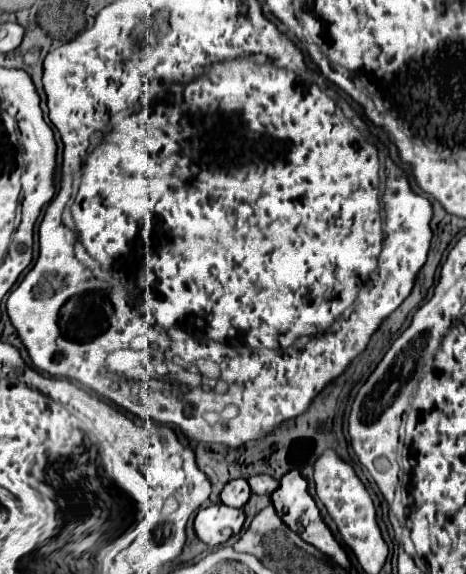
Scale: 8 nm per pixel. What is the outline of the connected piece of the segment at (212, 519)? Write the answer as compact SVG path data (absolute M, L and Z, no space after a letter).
M223 503L211 505L207 509L201 509L195 517L195 533L207 547L217 547L225 539L221 537L221 529L229 527L233 533L239 533L245 521L243 509L233 509Z

